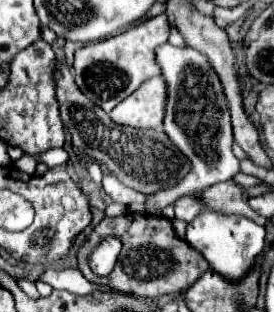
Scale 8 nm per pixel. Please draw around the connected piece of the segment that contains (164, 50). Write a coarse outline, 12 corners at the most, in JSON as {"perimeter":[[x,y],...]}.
{"perimeter":[[157,48],[169,84],[165,134],[189,176],[147,210],[239,172],[221,82],[205,56]]}

